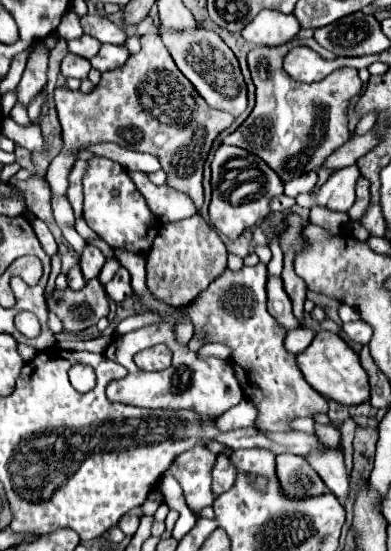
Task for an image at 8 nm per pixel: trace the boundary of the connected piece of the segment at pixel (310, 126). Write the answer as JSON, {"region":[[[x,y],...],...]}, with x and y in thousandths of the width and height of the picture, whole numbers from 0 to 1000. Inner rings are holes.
{"region":[[[752,69],[706,87],[660,83],[634,94],[634,120],[655,156],[655,192],[619,229],[573,250],[573,261],[614,265],[670,287],[726,330],[788,309],[818,305],[829,290],[890,250],[890,181],[916,174],[926,149],[910,123],[870,123],[813,152],[757,149],[721,123],[726,102],[752,83],[813,83],[803,69]],[[818,229],[818,236],[813,236]]]}

